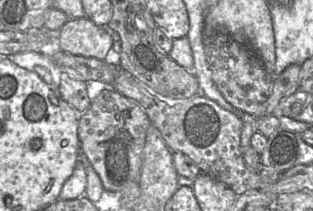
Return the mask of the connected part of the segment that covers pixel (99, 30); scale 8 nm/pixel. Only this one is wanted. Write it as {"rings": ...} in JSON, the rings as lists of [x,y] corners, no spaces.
{"rings":[[[87,17],[69,19],[58,31],[62,51],[73,55],[105,60],[113,39],[104,26],[97,26]]]}

